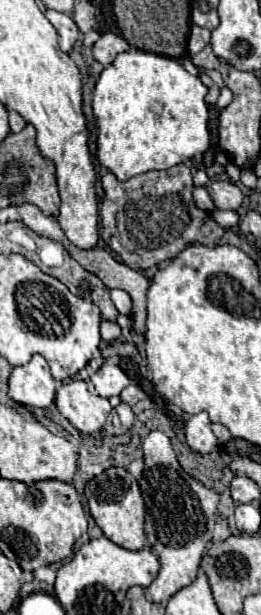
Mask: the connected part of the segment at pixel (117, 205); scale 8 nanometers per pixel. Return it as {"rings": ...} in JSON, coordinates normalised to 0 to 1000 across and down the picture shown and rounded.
{"rings":[[[670,268],[640,278],[571,278],[571,281],[502,288],[494,294],[456,294],[433,281],[410,281],[387,291],[387,304],[402,311],[402,320],[387,327],[387,385],[410,395],[410,402],[448,415],[448,421],[517,441],[563,437],[678,418],[678,411],[693,411],[693,405],[709,405],[709,398],[724,395],[824,398],[862,379],[862,372],[808,353],[808,346],[770,343],[747,333],[732,278],[709,268]]]}

